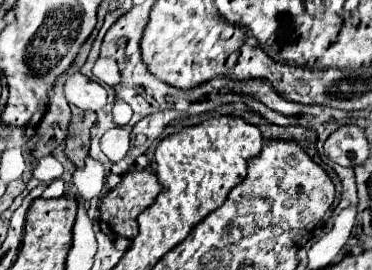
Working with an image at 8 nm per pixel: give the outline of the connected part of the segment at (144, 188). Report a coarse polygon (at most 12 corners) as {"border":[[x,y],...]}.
{"border":[[130,171],[100,205],[114,233],[134,239],[136,217],[162,185],[150,171]]}

